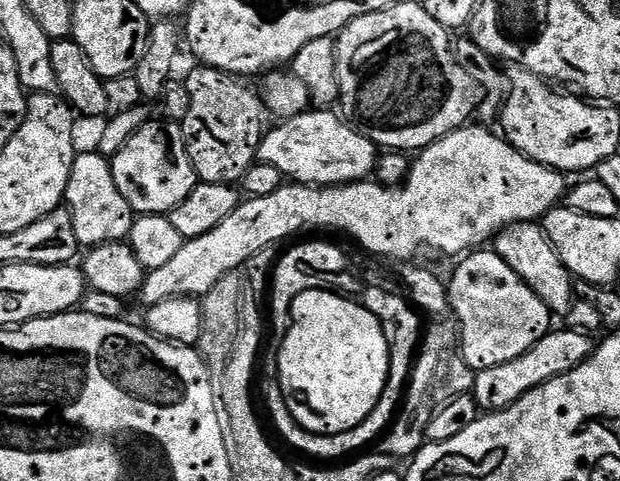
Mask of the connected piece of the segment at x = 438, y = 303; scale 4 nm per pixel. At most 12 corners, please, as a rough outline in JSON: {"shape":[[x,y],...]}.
{"shape":[[401,264],[405,294],[428,326],[408,399],[423,419],[395,418],[381,454],[409,460],[429,417],[474,389],[444,279]]}

